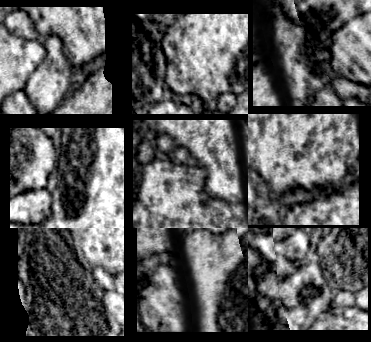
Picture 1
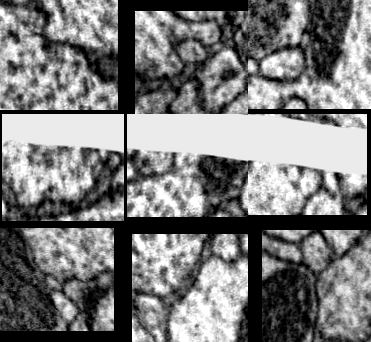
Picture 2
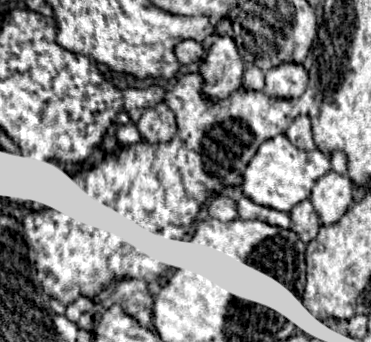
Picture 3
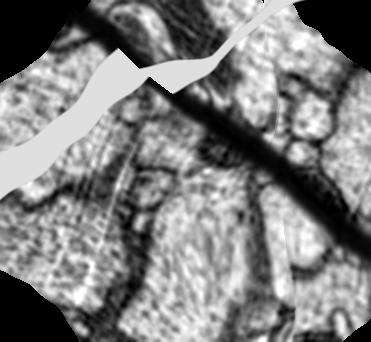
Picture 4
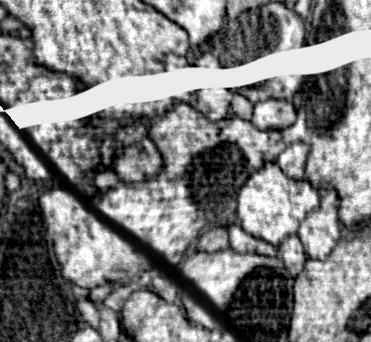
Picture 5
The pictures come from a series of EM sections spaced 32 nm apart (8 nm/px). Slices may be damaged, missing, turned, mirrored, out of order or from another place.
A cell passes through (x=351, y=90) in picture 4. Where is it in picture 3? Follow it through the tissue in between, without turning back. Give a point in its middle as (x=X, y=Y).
(x=352, y=268)

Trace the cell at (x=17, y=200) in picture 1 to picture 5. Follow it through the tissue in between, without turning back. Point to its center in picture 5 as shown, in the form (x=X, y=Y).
(x=273, y=116)

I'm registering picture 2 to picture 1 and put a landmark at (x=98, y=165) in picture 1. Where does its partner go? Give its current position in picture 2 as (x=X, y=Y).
(x=348, y=18)

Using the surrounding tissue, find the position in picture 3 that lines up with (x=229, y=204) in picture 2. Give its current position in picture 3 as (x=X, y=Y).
(x=229, y=188)

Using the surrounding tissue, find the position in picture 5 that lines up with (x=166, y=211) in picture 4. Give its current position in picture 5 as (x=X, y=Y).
(x=130, y=197)

